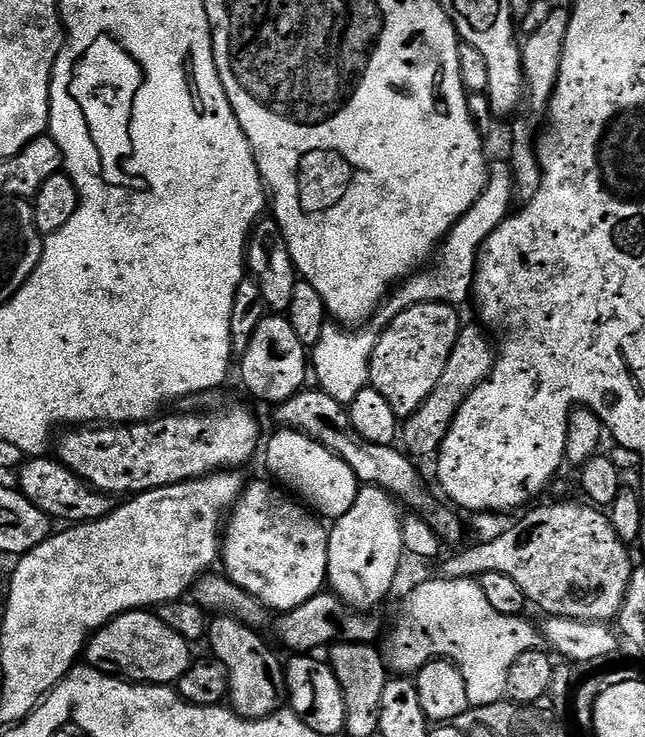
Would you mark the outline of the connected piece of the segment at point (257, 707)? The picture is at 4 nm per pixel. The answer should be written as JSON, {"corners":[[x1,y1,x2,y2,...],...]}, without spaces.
{"corners":[[220,614,207,625,206,644,212,647,211,655,228,675,228,699,233,712,244,720,261,720,272,716,282,704,284,668,282,660,268,652,268,644,261,633,248,628,240,619]]}

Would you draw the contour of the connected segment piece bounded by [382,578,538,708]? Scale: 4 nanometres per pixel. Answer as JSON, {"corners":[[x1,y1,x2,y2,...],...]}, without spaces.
{"corners":[[433,578,418,585,405,598,382,655,385,665,396,674,415,674,430,660,452,661,466,682,469,705,481,708,505,699,504,686,510,666,514,666,522,653,537,647,537,629,535,632,531,622,524,619,498,614,475,579]]}

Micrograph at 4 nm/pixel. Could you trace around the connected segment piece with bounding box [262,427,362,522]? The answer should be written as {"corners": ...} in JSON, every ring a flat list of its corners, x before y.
{"corners":[[277,427,275,431,269,440,267,437,262,448,264,464,269,472,267,475,277,485,287,489,293,497,303,501,313,513,321,517,329,516,329,521,335,522,342,514,346,514,346,510,354,506,354,498,358,498,362,487,354,470,350,470,350,466,346,466,342,458,326,450,322,442,314,442,314,438,310,438,304,432,282,427]]}

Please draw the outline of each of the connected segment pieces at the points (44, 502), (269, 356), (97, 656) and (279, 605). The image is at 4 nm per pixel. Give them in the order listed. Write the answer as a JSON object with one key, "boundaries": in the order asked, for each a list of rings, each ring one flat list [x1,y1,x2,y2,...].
{"boundaries":[[[47,455,28,458,18,469,18,491,34,506,44,511,53,521,68,520,64,522,69,525,88,524,92,520,100,520,111,514,114,507,113,497,106,492,97,492,85,480,78,478,78,474,74,474,65,464,61,464,59,459,48,459]],[[268,314,254,330,250,344,239,357,240,376,244,384,260,400,269,400,272,406,288,400,305,387,304,379,310,376,310,356,298,342,294,326,280,314]],[[152,610,123,612,93,632,83,653,87,667,97,668,107,676,131,680,138,684,175,685,194,663,193,645,182,634,170,630]],[[256,480,253,484,251,481,230,510,222,532,222,568,227,578,249,592,263,607,283,614,302,606,302,602,310,602,310,598,325,591,329,529,323,528,319,524,321,521,299,499,293,498,283,487,264,480]]]}

